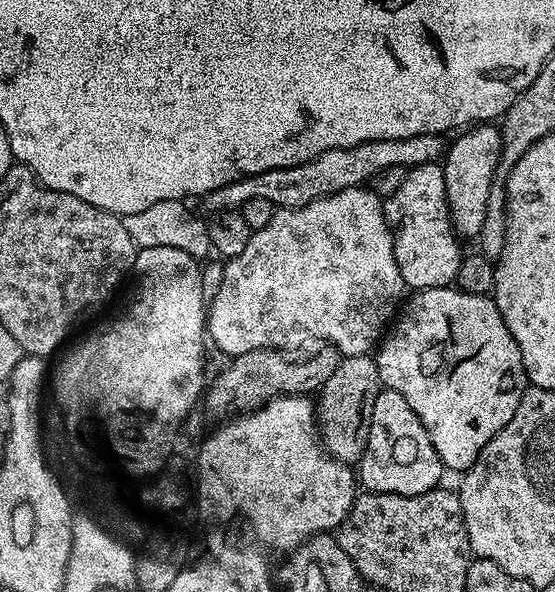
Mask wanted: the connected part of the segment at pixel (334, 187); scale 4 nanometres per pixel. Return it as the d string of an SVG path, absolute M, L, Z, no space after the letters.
M423 133L414 135L410 139L380 139L378 141L363 141L354 147L342 147L322 151L314 159L302 163L298 167L285 169L271 169L262 171L258 175L250 175L230 183L226 187L218 187L213 193L203 198L202 204L208 211L221 209L239 210L250 199L270 199L277 209L297 209L306 207L323 197L334 195L338 191L346 191L363 186L382 167L402 167L414 169L417 165L427 165L441 160L446 145L437 134Z

